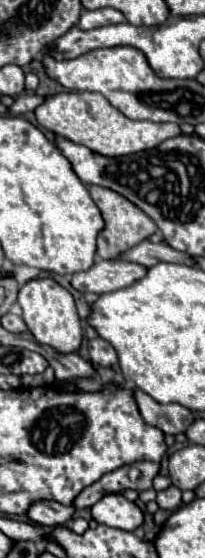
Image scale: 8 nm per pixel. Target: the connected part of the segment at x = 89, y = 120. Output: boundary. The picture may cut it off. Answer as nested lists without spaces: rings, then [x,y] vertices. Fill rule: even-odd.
[[[58,93],[48,97],[36,111],[36,119],[38,123],[72,141],[78,145],[84,145],[88,149],[92,149],[94,153],[106,155],[106,157],[120,157],[120,155],[132,155],[138,151],[146,151],[152,149],[156,145],[160,145],[162,141],[180,135],[180,127],[176,123],[154,123],[154,121],[132,121],[128,117],[124,117],[118,109],[114,109],[106,97],[102,97],[100,93]]]

